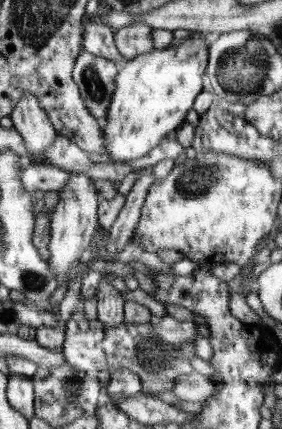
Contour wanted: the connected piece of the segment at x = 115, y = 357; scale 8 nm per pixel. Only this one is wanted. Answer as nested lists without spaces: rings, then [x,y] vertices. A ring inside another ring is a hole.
[[[75,312],[67,322],[65,332],[63,356],[73,367],[110,373],[116,369],[130,369],[140,377],[141,392],[145,395],[172,391],[178,375],[194,371],[189,357],[195,354],[196,325],[189,321],[177,321],[169,314],[161,317],[159,323],[126,324],[123,321],[119,325],[108,326],[98,319],[87,319],[84,312]]]

